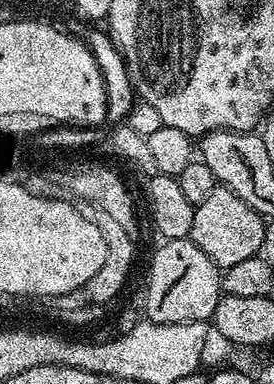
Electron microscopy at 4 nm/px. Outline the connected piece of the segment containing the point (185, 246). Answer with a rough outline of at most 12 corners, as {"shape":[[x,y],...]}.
{"shape":[[191,239],[148,265],[146,318],[211,322],[222,270]]}

